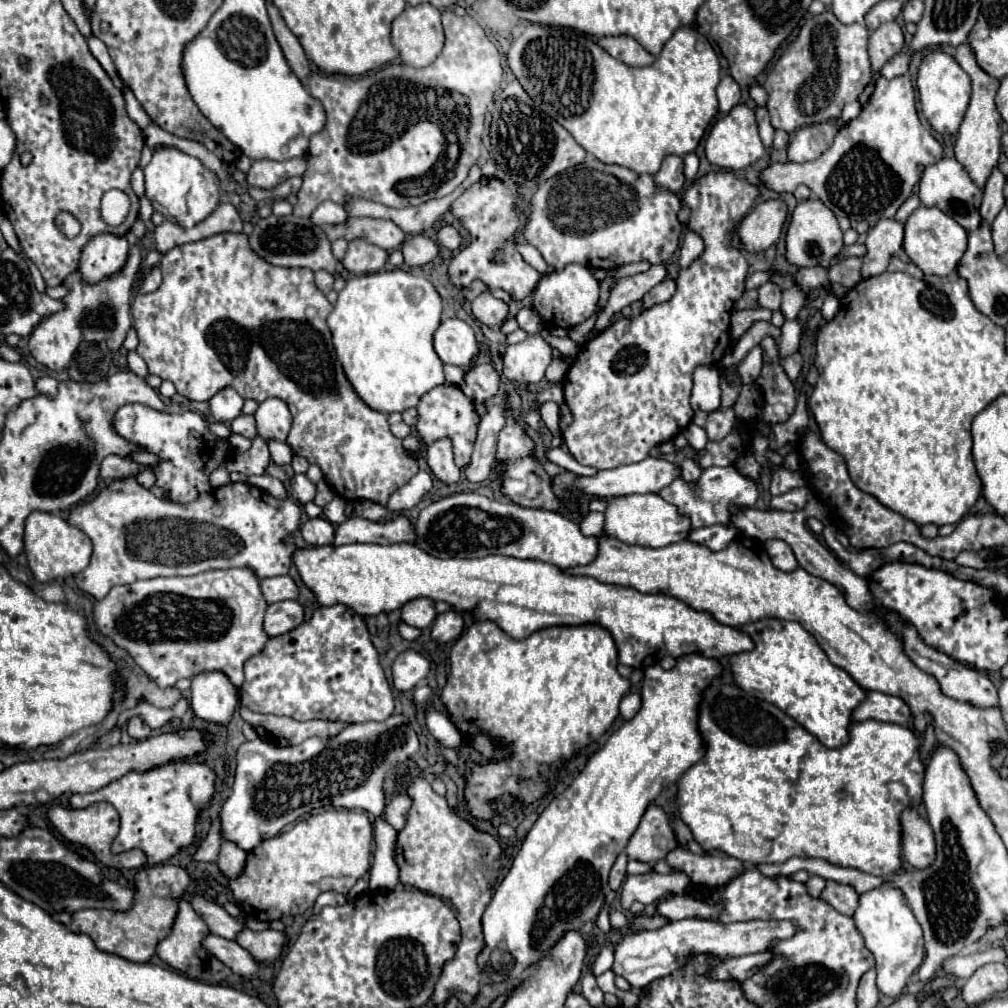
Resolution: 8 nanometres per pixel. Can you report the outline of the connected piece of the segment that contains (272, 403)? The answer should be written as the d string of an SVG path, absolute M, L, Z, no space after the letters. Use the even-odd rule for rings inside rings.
M278 398L264 400L256 410L256 430L258 436L264 438L266 442L272 440L284 442L290 432L290 424L292 424L290 410Z

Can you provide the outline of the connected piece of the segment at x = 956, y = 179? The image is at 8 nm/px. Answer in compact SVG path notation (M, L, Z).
M942 158L940 162L928 166L918 186L920 186L918 196L924 206L940 208L944 214L952 216L966 232L974 232L982 224L982 216L978 212L982 202L982 190L972 182L966 168L956 158Z

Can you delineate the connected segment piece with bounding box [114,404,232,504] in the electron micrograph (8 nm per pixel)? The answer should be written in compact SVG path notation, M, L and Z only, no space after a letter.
M126 404L114 414L114 430L124 440L136 444L138 448L158 456L158 464L150 466L156 476L156 486L166 490L166 500L174 504L190 504L200 494L208 494L214 488L210 486L210 474L230 458L228 438L218 438L206 428L206 420L192 410L170 412L154 410L144 404Z

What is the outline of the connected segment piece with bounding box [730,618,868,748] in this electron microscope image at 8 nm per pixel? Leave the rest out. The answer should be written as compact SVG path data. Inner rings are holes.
M766 618L754 624L740 626L748 632L756 644L752 652L732 656L732 672L736 684L758 696L760 700L772 702L784 710L790 718L800 722L810 734L814 734L824 746L838 748L850 740L852 712L866 700L866 690L858 686L844 670L830 664L812 634L808 634L798 622L784 622Z

